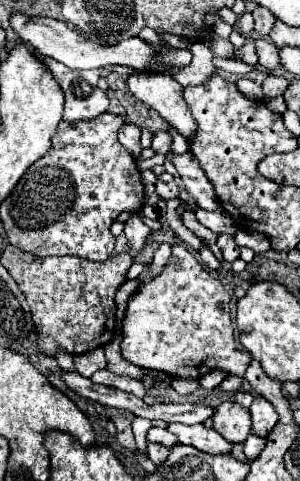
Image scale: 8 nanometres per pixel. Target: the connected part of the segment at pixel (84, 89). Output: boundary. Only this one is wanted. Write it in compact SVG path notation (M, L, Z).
M44 57L42 61L64 91L64 99L66 99L64 119L66 121L92 121L94 117L102 115L108 109L110 99L96 85L102 69L74 71L48 57Z

